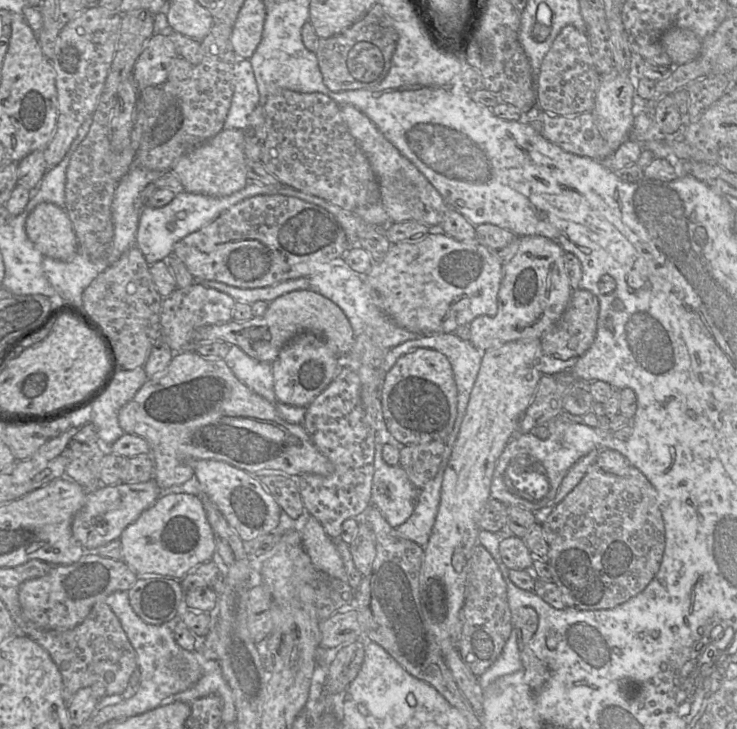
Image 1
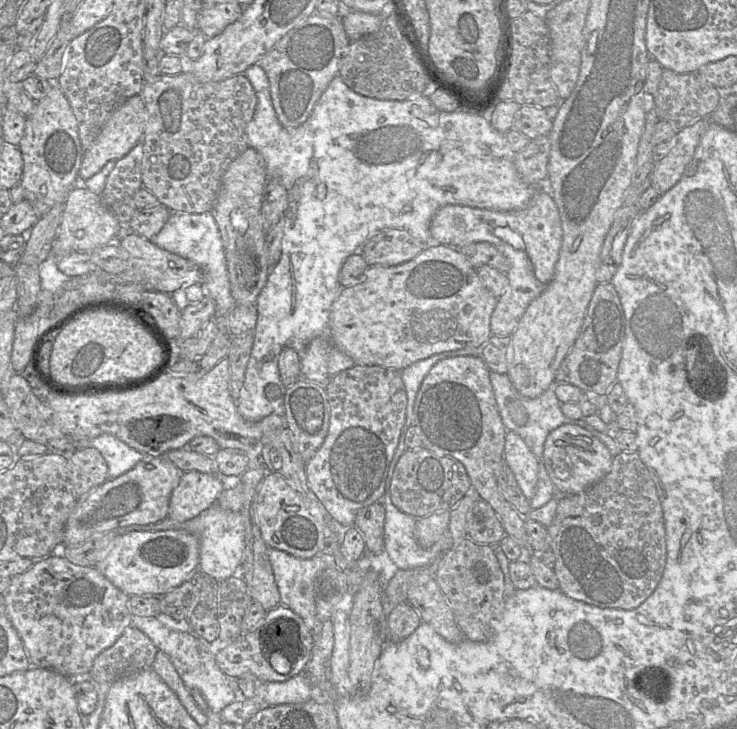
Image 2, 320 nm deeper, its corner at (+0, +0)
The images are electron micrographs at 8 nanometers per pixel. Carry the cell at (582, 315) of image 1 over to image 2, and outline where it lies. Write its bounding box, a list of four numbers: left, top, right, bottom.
[555,283,625,396]

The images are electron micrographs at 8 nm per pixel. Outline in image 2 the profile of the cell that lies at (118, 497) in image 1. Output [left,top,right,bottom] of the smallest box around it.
[167,472,223,523]

